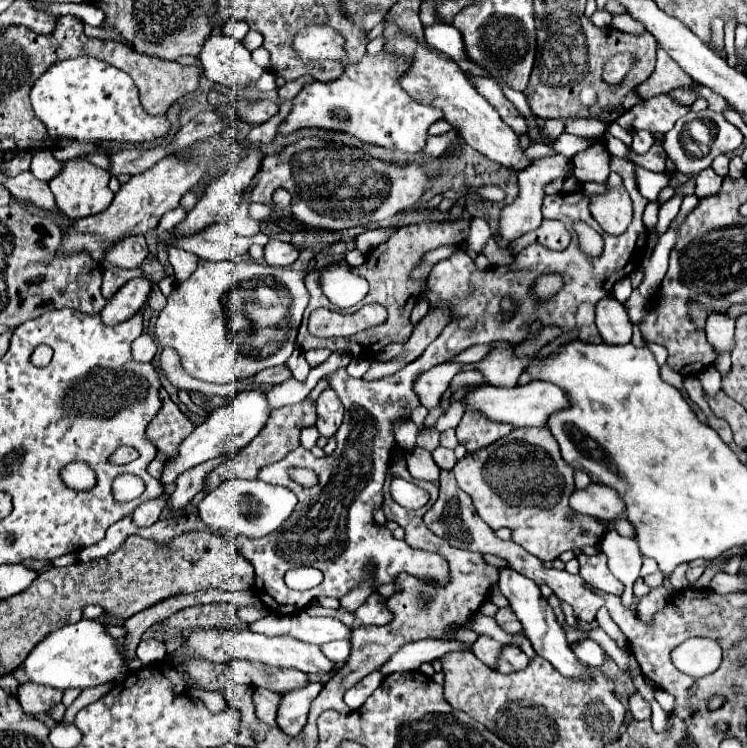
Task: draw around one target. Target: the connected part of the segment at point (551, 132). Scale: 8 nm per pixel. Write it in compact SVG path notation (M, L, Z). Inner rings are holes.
M544 120L542 124L542 134L550 136L550 138L558 138L564 130L564 122L562 120Z

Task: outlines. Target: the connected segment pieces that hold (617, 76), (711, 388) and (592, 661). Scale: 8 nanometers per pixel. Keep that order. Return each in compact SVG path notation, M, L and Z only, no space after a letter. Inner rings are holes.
M626 54L612 58L612 60L606 64L606 70L604 70L604 80L606 80L608 84L622 82L625 79L630 66L632 66L632 58L628 58Z
M714 365L708 366L709 368L704 369L704 373L698 374L698 379L703 385L705 393L709 396L715 396L716 392L720 390L720 384L722 384L722 376L715 368Z
M580 638L580 640L572 646L572 650L574 650L574 654L576 654L582 662L586 662L586 664L590 664L590 666L594 666L594 668L602 666L604 656L606 656L606 652L604 652L594 640L590 640L590 638Z

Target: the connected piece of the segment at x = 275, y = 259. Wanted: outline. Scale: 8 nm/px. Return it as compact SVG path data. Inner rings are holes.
M270 242L272 250L268 252L268 246L264 248L264 260L268 266L276 266L276 268L284 268L294 264L294 260L298 258L298 250L294 250L290 244L284 242Z

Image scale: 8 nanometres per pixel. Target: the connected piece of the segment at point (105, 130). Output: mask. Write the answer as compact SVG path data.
M72 58L48 68L30 92L36 116L46 124L52 140L116 140L144 142L168 132L164 116L144 112L132 78L108 62L96 58Z

